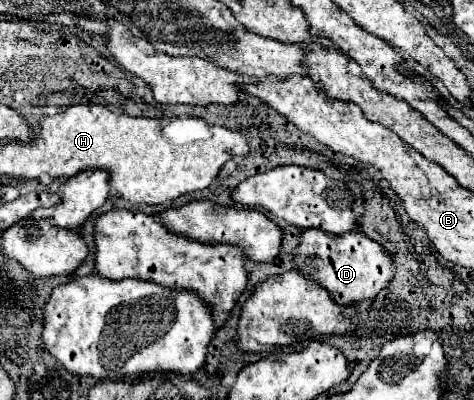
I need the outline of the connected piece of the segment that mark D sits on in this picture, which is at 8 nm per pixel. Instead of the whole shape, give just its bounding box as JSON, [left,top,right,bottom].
[295,228,395,306]

